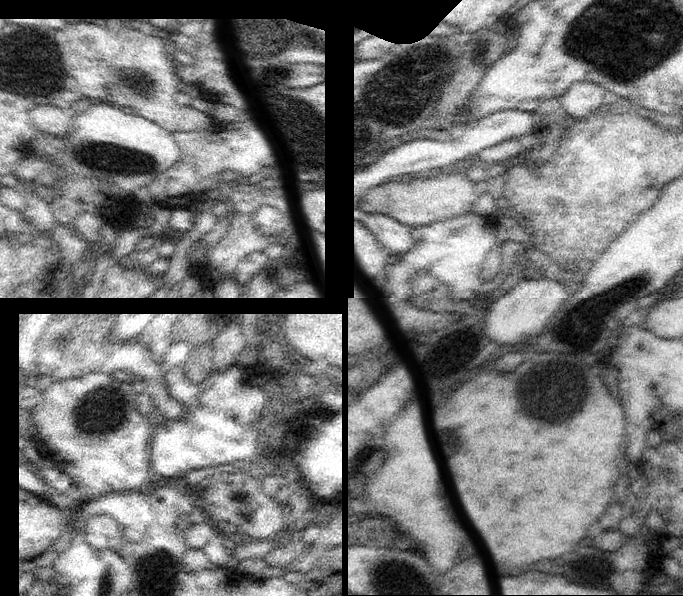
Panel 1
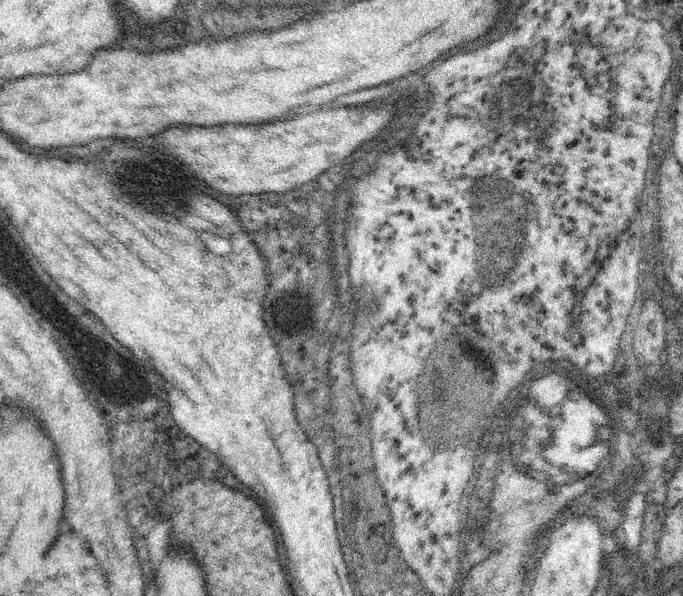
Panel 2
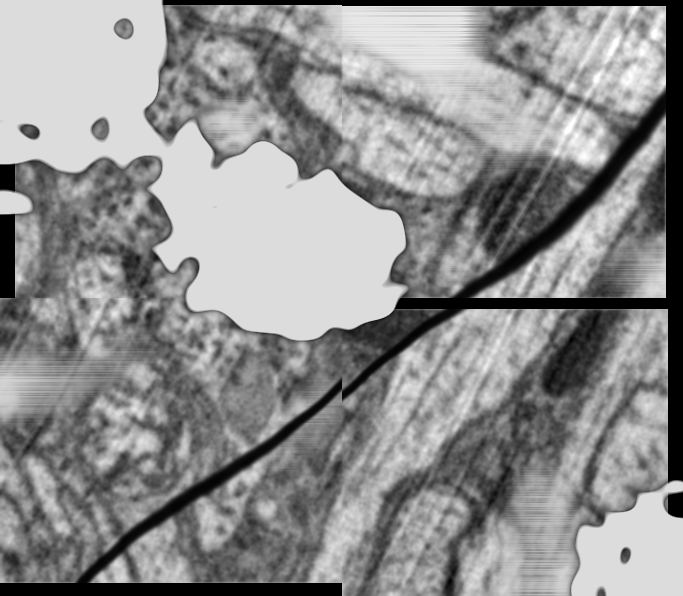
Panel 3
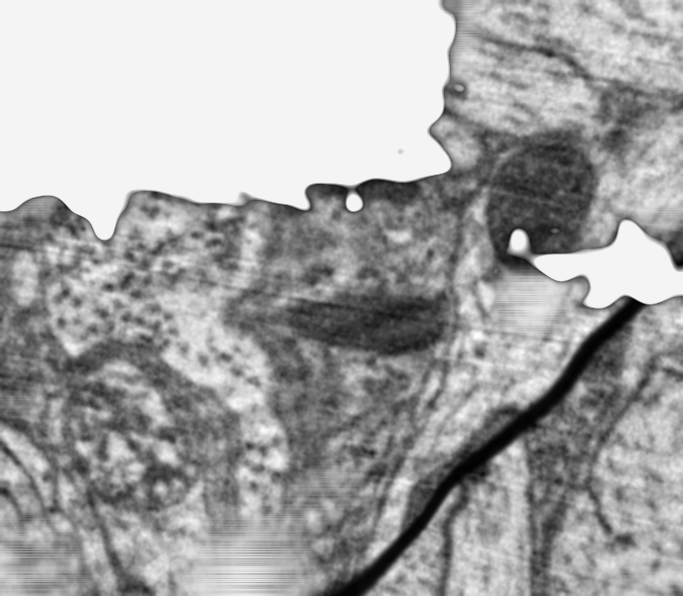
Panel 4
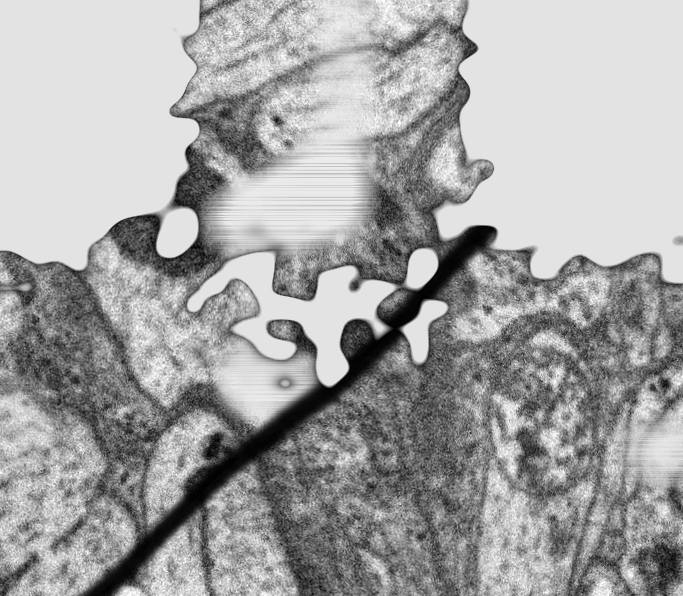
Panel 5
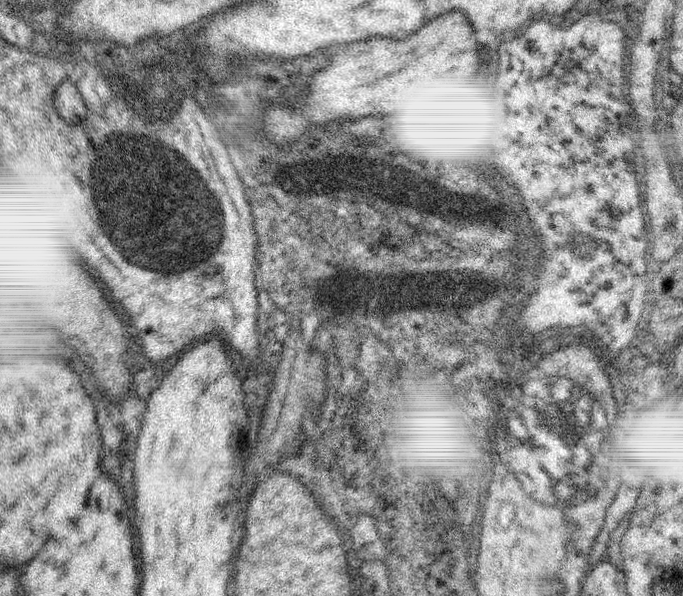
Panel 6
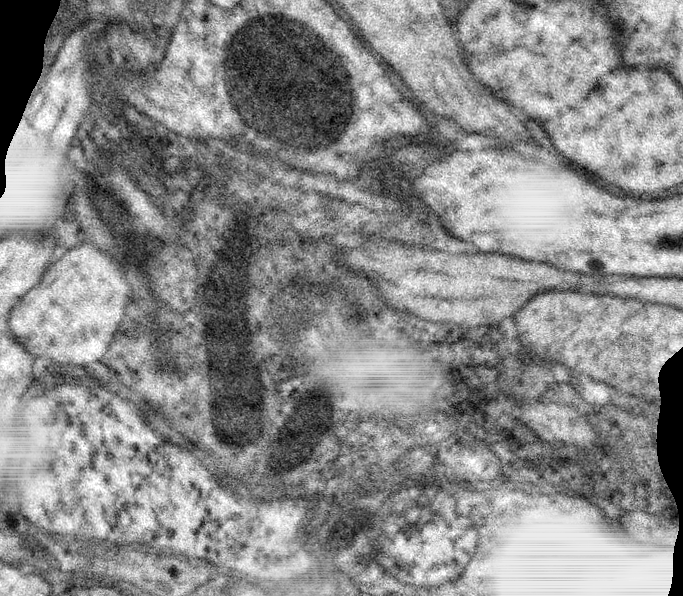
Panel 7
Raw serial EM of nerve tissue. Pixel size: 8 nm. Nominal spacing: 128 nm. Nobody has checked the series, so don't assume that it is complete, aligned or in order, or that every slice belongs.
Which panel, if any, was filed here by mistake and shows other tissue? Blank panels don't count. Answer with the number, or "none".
1

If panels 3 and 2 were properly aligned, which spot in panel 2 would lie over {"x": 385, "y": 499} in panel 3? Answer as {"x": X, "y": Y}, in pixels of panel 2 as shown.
{"x": 281, "y": 496}

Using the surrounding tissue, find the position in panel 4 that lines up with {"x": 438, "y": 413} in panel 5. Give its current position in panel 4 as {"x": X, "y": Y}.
{"x": 257, "y": 438}

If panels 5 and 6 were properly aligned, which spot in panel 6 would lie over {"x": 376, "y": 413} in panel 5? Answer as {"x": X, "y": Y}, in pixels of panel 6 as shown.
{"x": 378, "y": 416}

